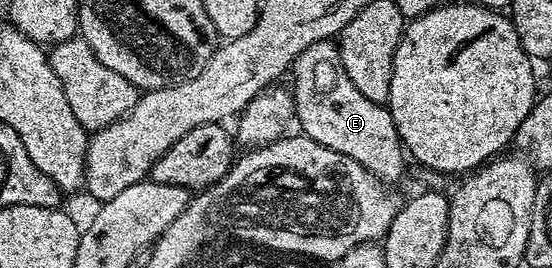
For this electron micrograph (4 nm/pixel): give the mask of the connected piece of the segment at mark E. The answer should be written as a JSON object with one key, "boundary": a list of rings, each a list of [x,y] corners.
{"boundary":[[[336,41],[311,44],[293,61],[291,78],[292,74],[291,92],[297,108],[295,122],[300,133],[335,152],[343,152],[343,156],[351,156],[351,160],[363,164],[363,168],[367,168],[382,182],[397,184],[393,182],[399,181],[405,174],[407,151],[401,144],[401,137],[395,128],[395,120],[391,120],[391,112],[382,103],[367,100],[367,96],[363,96],[363,92],[359,92],[359,88],[355,88],[355,84],[351,84],[347,72],[343,69],[343,60],[337,51]]]}

